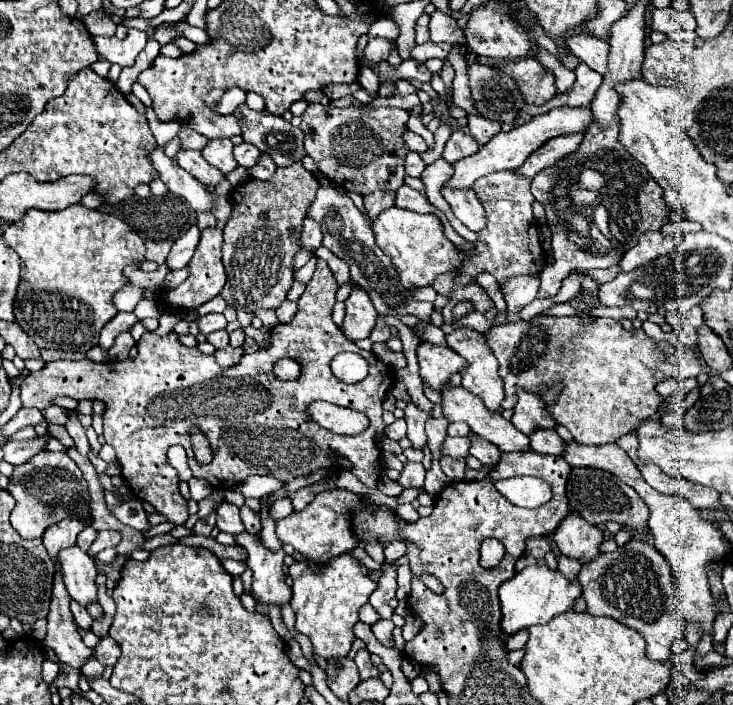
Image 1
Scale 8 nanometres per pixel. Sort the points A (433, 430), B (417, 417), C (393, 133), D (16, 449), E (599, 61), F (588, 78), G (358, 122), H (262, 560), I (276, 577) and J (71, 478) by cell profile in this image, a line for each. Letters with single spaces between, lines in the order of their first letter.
A
B
C G
D
E
F
H I
J

